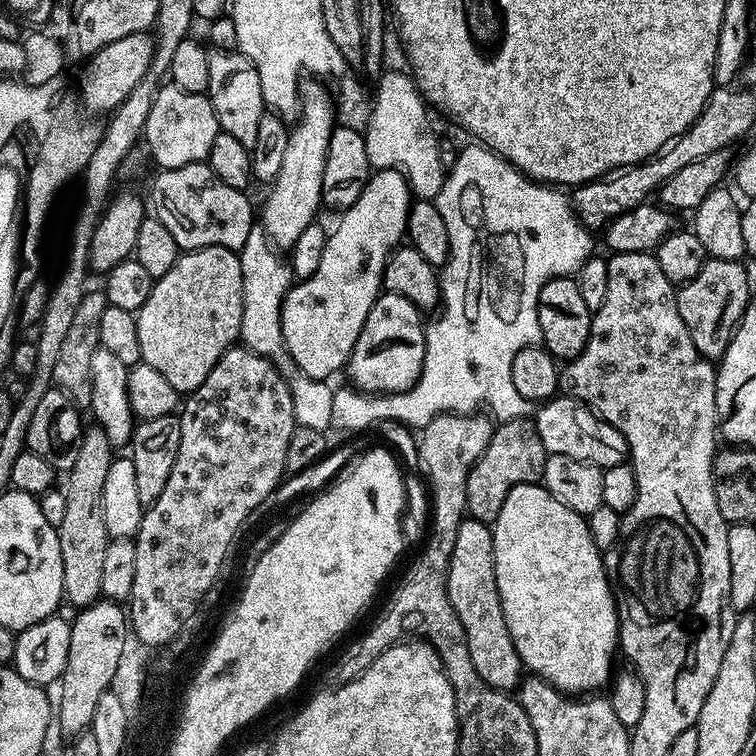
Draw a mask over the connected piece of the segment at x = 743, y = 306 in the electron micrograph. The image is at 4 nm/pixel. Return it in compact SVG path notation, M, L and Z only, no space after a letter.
M709 259L692 280L679 285L676 293L678 314L690 330L690 339L706 359L719 362L730 346L732 336L748 309L748 272L739 260Z

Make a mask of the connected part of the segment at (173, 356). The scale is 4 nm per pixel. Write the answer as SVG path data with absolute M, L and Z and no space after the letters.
M194 248L180 254L169 272L152 285L149 297L135 313L143 363L154 366L181 394L198 390L218 358L237 343L242 322L242 266L233 249Z

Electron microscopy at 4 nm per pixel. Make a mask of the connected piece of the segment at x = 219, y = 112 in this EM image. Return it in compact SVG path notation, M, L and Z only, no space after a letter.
M212 50L209 58L209 86L206 95L212 101L212 109L220 123L220 130L230 134L242 146L251 149L258 135L258 122L262 122L266 105L262 98L262 82L258 82L258 70L252 68L244 53Z

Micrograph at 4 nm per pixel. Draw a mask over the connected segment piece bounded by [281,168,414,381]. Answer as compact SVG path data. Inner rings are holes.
M389 168L373 171L368 177L368 185L362 190L358 202L354 202L354 206L344 209L342 215L337 219L341 220L337 222L336 229L331 229L331 231L328 232L326 250L322 250L322 262L318 262L318 270L314 270L314 274L310 278L293 283L292 287L285 294L284 300L281 303L282 338L285 340L285 350L288 352L289 358L296 364L301 375L308 376L312 380L327 381L329 378L332 378L328 376L334 375L339 368L341 371L341 369L347 365L350 354L354 350L354 342L358 342L358 334L366 322L366 314L370 314L376 297L379 296L382 291L386 262L397 245L405 239L408 231L408 210L412 207L413 203L414 197L409 189L407 180L405 180L401 172L395 172Z

